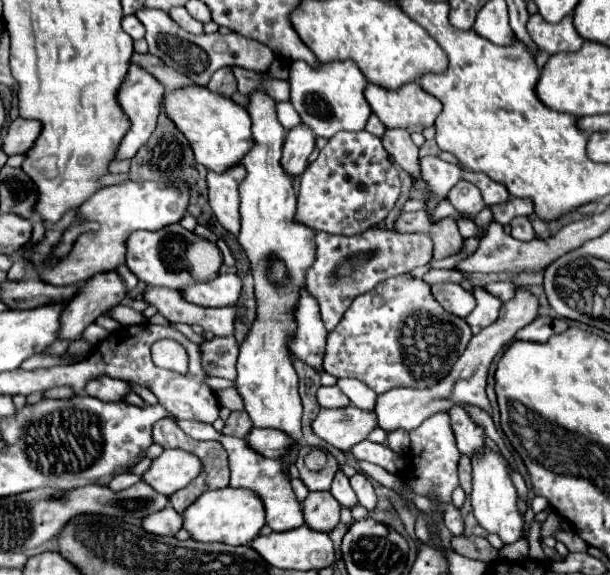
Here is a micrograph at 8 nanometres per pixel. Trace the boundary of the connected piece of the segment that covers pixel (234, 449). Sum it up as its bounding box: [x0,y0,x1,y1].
[178,420,304,532]

